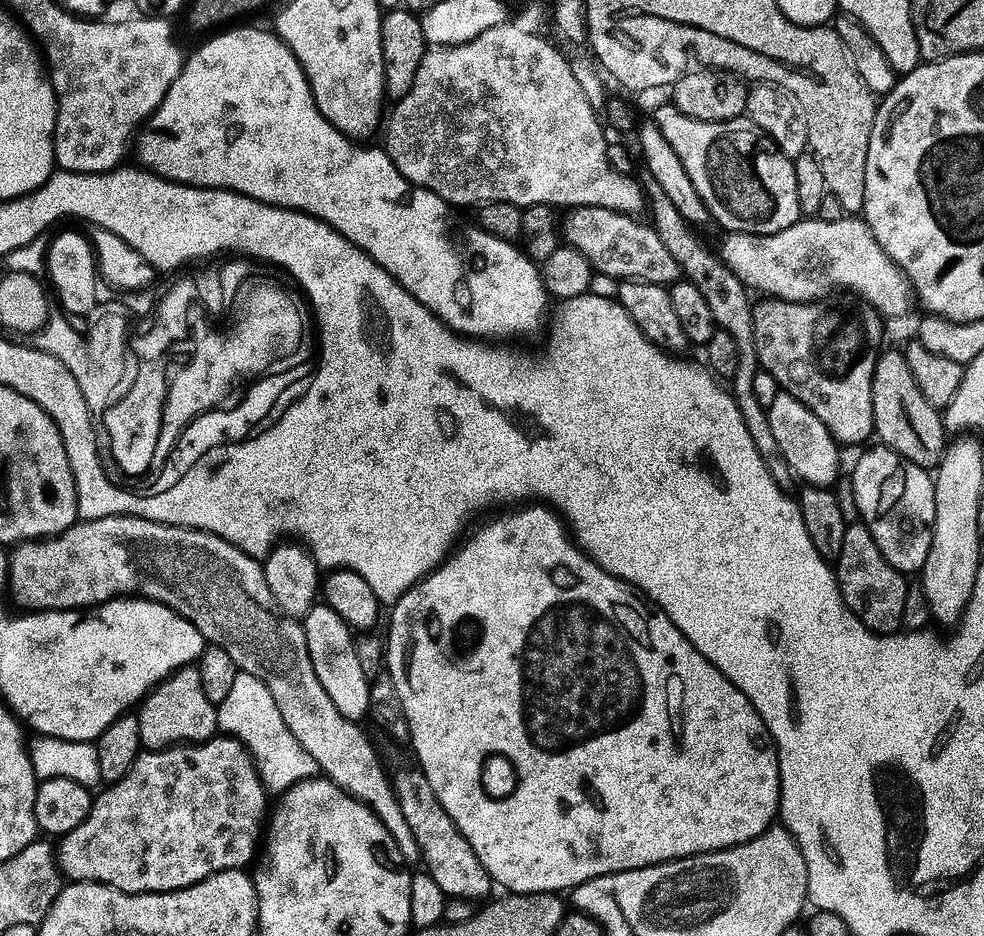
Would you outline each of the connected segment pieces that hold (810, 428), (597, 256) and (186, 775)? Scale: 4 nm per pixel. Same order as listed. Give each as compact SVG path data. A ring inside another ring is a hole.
M781 391L780 397L774 406L768 408L770 430L774 430L774 439L777 440L784 460L791 466L793 473L805 485L813 488L832 488L841 479L840 451L841 445L833 438L830 430L822 421L791 393Z
M598 206L573 208L565 216L562 220L563 243L582 253L599 275L601 272L602 275L614 280L613 282L637 280L665 286L672 286L677 279L679 283L675 287L672 286L669 291L682 328L691 345L707 347L718 331L710 304L696 286L680 280L682 273L678 262L674 262L670 250L666 250L666 245L662 238L658 238L651 223L643 224L643 219Z
M220 734L215 739L195 746L170 747L158 752L141 751L134 766L130 766L130 774L126 774L126 778L122 778L122 782L105 787L103 790L105 792L101 796L97 795L93 799L92 809L86 822L82 822L82 826L78 826L78 830L63 837L59 841L60 848L58 844L55 849L56 861L60 864L60 875L64 877L65 881L73 884L105 884L114 890L128 892L132 896L147 892L177 892L183 888L200 884L206 878L219 872L247 869L249 867L247 864L251 865L257 859L258 845L262 840L262 829L265 827L266 813L269 811L270 793L260 780L260 772L248 749L229 735Z

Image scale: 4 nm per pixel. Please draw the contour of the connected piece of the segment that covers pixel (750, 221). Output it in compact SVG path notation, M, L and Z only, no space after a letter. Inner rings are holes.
M657 107L654 123L660 128L682 160L686 174L709 208L713 221L726 228L729 233L744 232L747 235L776 235L788 230L802 219L798 196L792 196L792 173L795 172L794 160L787 157L783 150L774 145L774 180L764 180L766 186L748 186L742 192L742 136L744 118L711 124L686 118L675 108Z

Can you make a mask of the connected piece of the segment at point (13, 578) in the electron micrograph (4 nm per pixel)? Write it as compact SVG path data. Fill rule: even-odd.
M137 516L85 520L77 522L61 536L21 544L11 553L10 596L24 607L21 609L34 612L91 610L117 598L152 600L174 610L191 622L204 635L209 645L226 650L234 658L241 673L253 675L269 687L285 718L286 726L314 758L319 771L335 782L343 792L348 792L356 800L371 807L374 815L386 826L386 830L390 830L405 861L420 860L420 847L414 838L414 830L410 830L410 822L406 822L402 814L393 781L384 773L375 746L368 741L367 734L360 729L361 725L347 720L330 700L325 687L319 681L314 662L311 661L303 623L280 611L280 607L274 602L274 594L270 594L270 586L266 586L263 563L257 557L248 556L238 550L238 546L196 528L159 524Z

